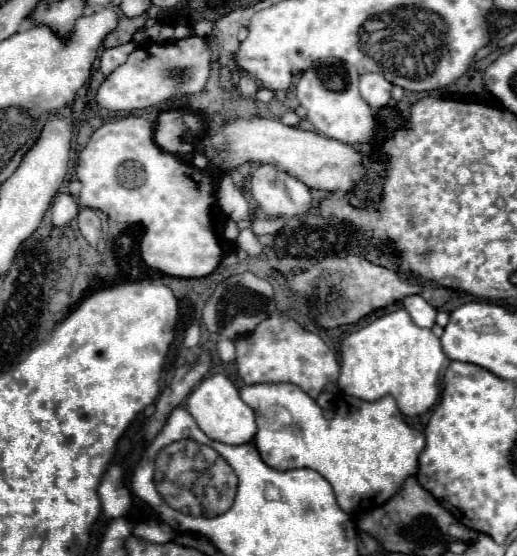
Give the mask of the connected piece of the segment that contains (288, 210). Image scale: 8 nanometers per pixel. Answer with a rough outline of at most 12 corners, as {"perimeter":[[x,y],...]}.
{"perimeter":[[271,164],[253,172],[251,198],[269,218],[317,208],[311,188]]}

